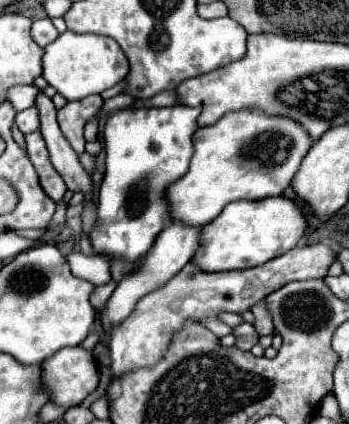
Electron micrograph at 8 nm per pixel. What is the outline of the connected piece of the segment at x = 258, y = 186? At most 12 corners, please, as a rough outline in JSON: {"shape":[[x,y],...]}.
{"shape":[[259,110],[193,134],[169,218],[205,226],[229,202],[281,196],[309,148]]}

